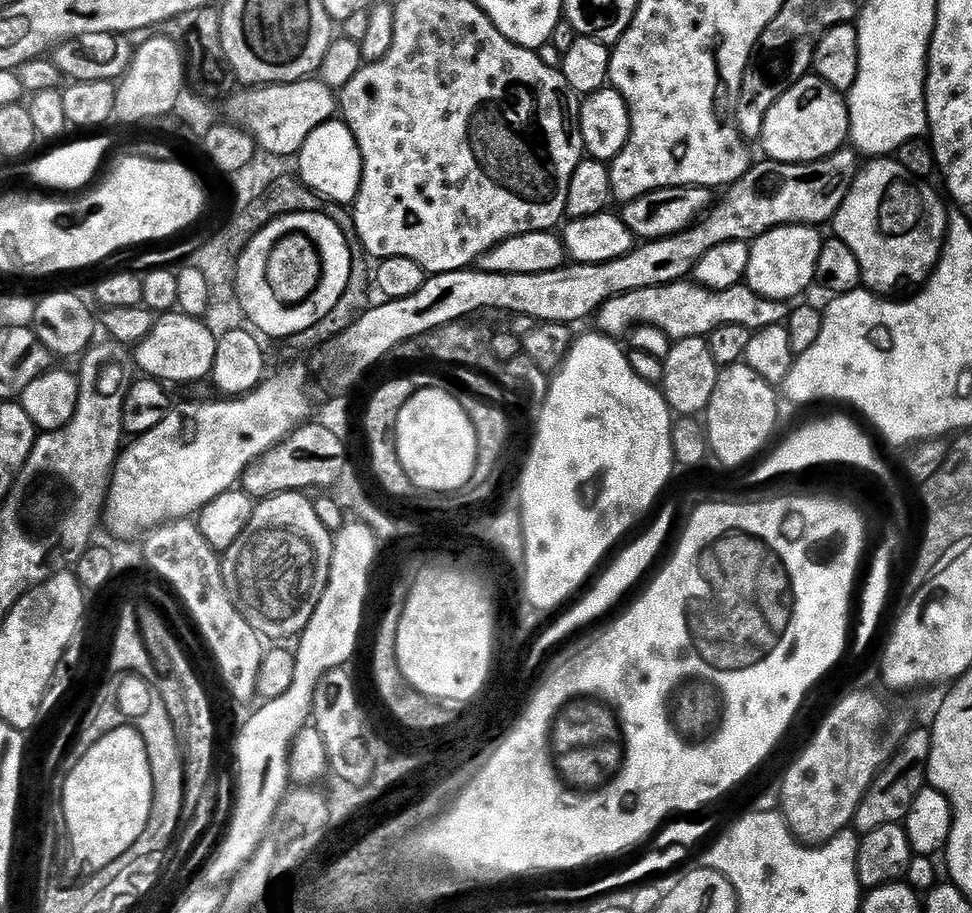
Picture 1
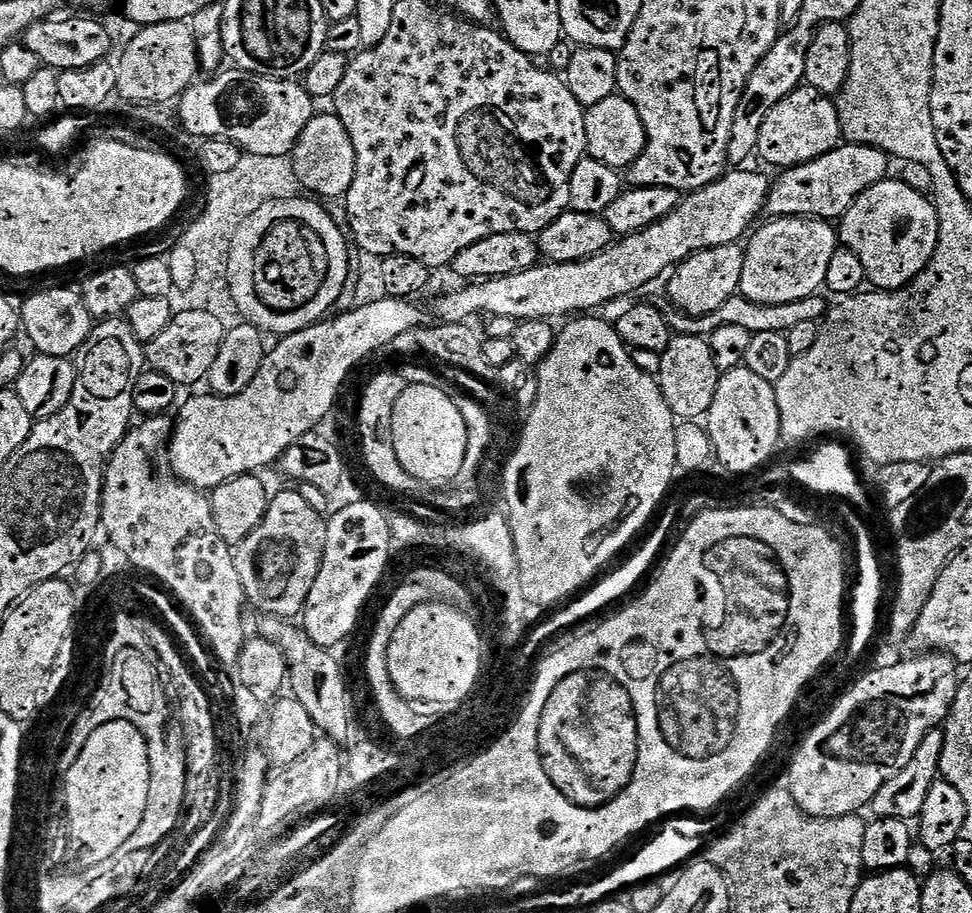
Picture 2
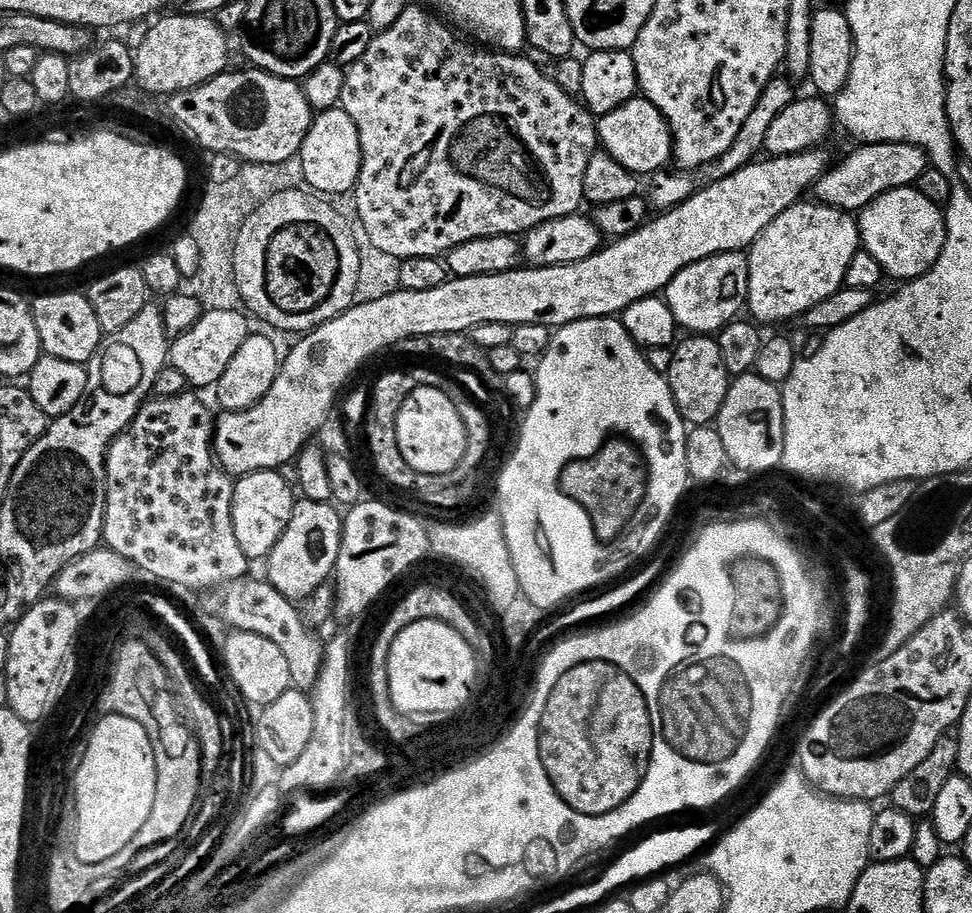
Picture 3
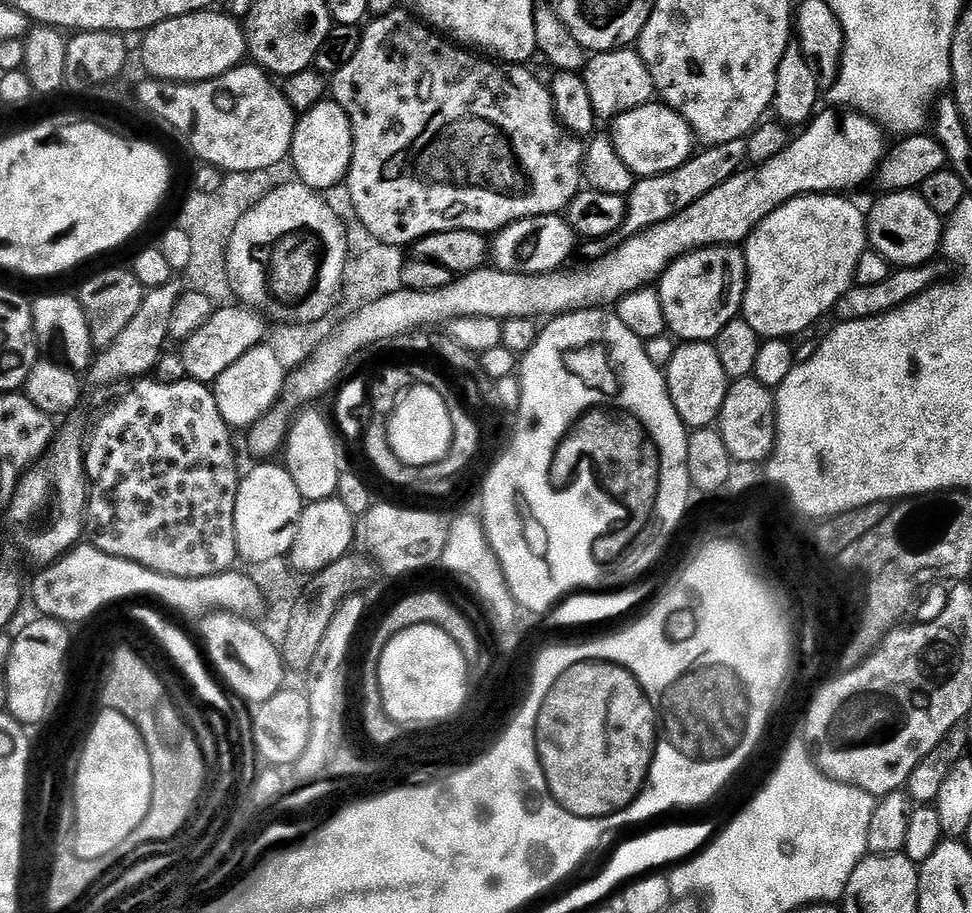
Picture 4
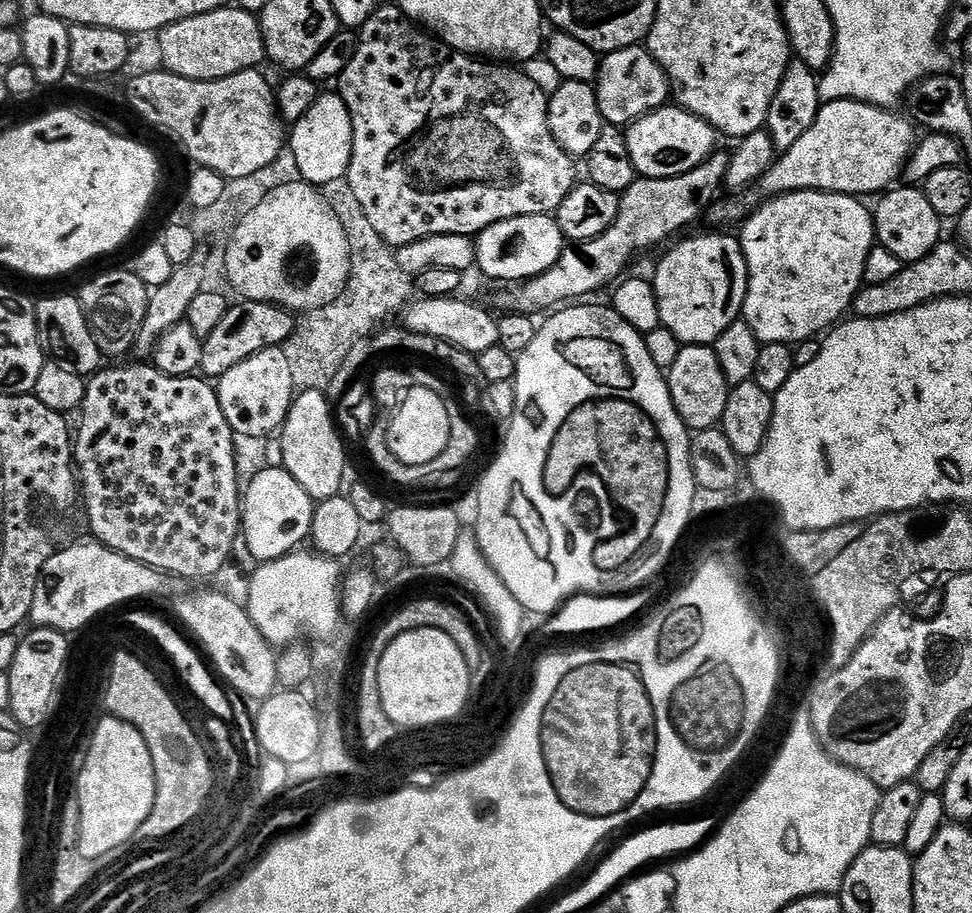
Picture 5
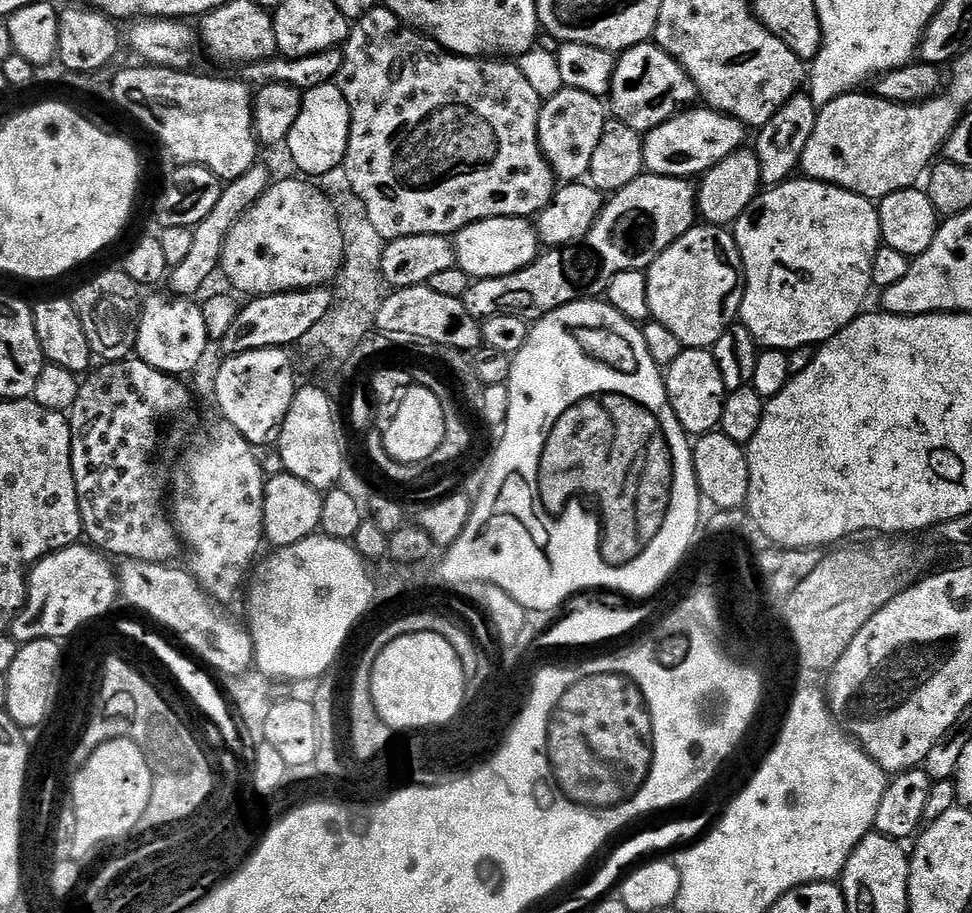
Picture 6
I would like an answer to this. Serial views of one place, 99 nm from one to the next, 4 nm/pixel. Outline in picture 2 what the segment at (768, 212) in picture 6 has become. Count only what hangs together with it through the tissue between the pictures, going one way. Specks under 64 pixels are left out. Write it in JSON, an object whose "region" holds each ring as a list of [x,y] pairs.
{"region":[[[776,218],[771,222],[773,224],[768,224],[765,228],[757,227],[747,241],[739,295],[755,304],[785,304],[817,295],[826,285],[826,274],[838,247],[837,229],[827,220]]]}

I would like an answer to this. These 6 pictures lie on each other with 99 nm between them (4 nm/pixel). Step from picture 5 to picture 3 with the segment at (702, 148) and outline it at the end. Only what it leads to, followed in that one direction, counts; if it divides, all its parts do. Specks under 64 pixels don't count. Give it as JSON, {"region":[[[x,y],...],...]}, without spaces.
{"region":[[[633,98],[618,106],[618,110],[610,110],[610,114],[599,117],[596,134],[599,147],[626,166],[626,170],[635,172],[637,177],[648,178],[669,167],[672,135],[664,116],[649,100]]]}

